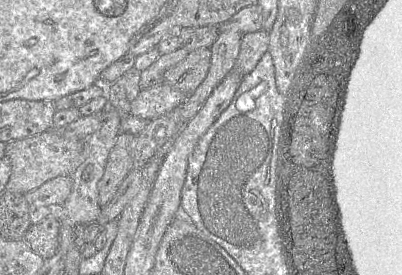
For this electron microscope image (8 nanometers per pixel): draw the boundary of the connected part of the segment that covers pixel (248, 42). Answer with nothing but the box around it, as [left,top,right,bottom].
[235,30,269,75]

